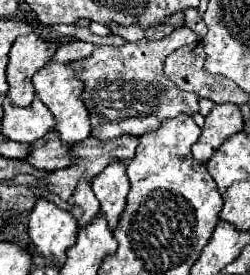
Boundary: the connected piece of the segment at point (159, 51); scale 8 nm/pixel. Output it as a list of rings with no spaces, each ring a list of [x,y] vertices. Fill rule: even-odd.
[[[185,26],[177,28],[163,40],[139,40],[123,44],[119,48],[97,46],[91,56],[73,62],[77,76],[85,84],[83,102],[91,114],[91,134],[99,140],[113,140],[119,134],[141,136],[157,130],[157,126],[167,118],[197,112],[199,96],[179,90],[163,74],[165,56],[197,40],[197,34]]]

